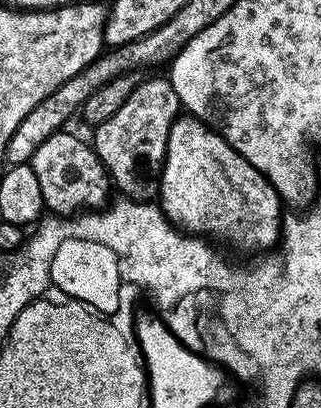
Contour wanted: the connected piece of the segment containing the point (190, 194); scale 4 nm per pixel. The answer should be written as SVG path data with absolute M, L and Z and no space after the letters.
M184 113L174 121L168 138L168 148L164 154L164 168L160 171L158 182L160 210L173 224L179 225L193 236L207 237L209 240L225 239L230 246L237 247L240 251L257 250L256 252L275 248L282 238L282 200L274 185L270 185L267 177L258 173L258 169L254 169L254 165L250 165L246 157L242 157L242 153L235 151L221 137L219 131L202 120L195 119L193 115Z

